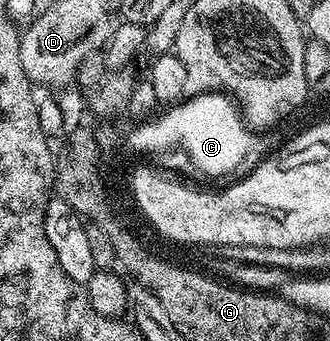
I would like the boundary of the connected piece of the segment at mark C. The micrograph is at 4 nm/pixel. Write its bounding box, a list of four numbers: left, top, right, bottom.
[131,93,268,178]

